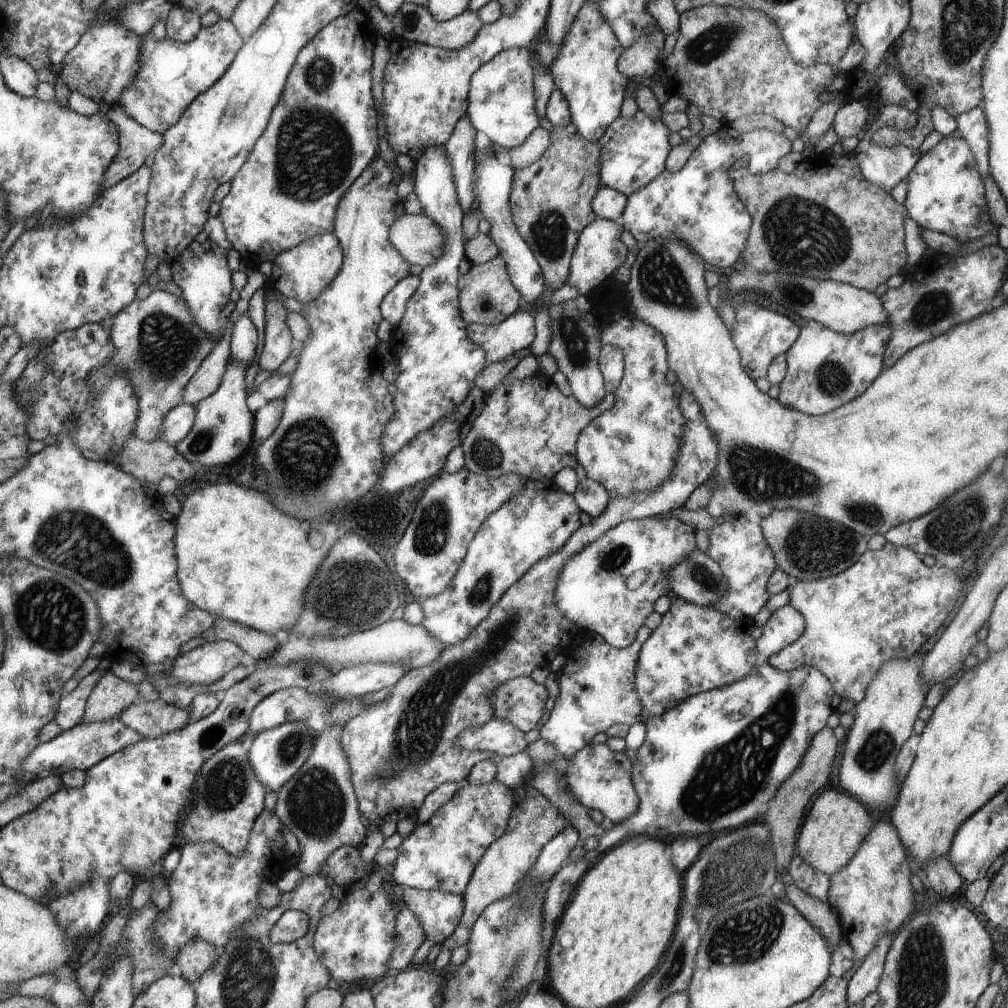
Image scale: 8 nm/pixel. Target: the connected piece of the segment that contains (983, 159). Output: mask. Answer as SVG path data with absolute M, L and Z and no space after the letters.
M981 106L974 107L968 112L955 114L957 127L962 132L962 138L968 142L974 153L977 169L983 178L989 175L989 128L987 118Z

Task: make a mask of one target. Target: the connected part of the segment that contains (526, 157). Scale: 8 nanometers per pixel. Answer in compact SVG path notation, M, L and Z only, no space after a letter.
M541 125L532 131L532 134L520 144L520 146L511 148L511 166L515 169L525 169L533 162L541 159L549 146L552 144L551 134Z

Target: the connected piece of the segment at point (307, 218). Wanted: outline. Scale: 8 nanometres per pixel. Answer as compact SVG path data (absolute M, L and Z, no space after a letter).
M362 8L360 10L352 10L351 13L335 18L334 21L327 24L326 28L318 36L308 41L302 52L298 54L298 60L295 61L294 68L287 78L283 96L280 97L278 104L271 113L266 132L256 141L255 148L252 149L246 164L231 180L231 192L220 201L221 209L218 218L224 225L225 235L231 244L231 248L234 248L240 254L240 258L246 266L255 268L262 264L262 262L273 262L280 253L293 249L309 238L318 237L323 234L333 234L335 216L338 212L339 202L343 198L342 194L351 188L352 184L358 180L358 176L361 176L365 171L364 168L372 162L372 158L378 152L378 140L381 138L381 136L378 136L378 132L376 132L378 130L378 112L376 112L374 98L372 98L372 48L374 48L374 42L376 42L376 33L377 30L368 20L366 12L362 14Z

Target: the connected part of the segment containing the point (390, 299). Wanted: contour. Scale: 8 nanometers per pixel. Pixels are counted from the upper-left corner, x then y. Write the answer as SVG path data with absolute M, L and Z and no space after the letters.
M408 275L383 298L384 320L390 322L394 327L398 326L399 322L403 320L404 313L407 312L408 301L418 292L419 282L418 275Z

